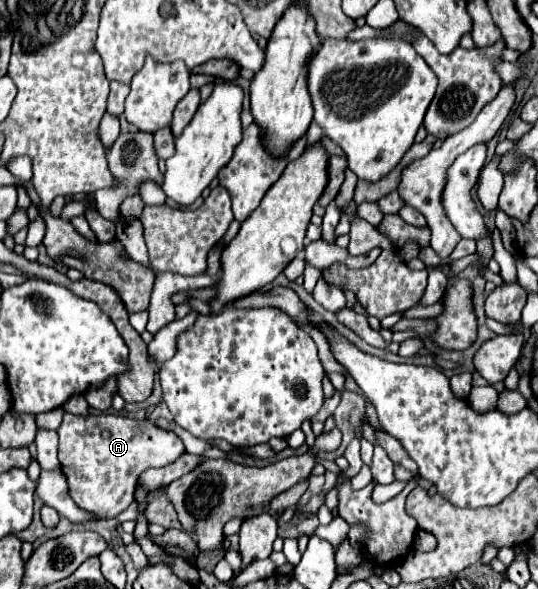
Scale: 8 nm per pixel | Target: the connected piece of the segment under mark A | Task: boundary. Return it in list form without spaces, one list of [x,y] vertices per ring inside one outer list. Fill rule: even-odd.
[[[65,413],[63,423],[57,429],[57,435],[59,435],[59,461],[61,461],[61,471],[67,477],[69,495],[79,509],[91,513],[95,519],[117,517],[133,503],[133,491],[135,491],[137,479],[145,469],[165,467],[185,453],[185,447],[175,433],[153,425],[151,421],[137,421],[123,415],[77,417],[77,415]]]

